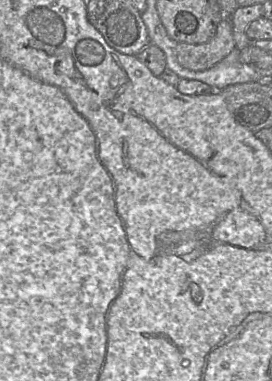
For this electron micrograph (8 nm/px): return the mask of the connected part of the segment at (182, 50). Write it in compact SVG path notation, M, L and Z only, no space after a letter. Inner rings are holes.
M230 16L221 20L215 36L208 42L178 43L176 57L182 67L192 71L203 71L221 62L234 48L236 44Z

